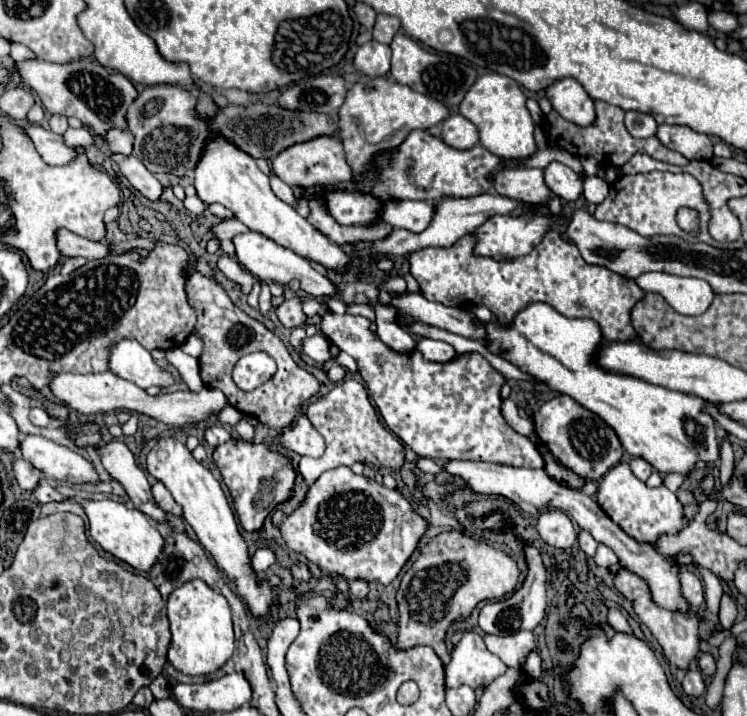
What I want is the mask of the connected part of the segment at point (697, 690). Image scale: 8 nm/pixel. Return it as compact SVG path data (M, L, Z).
M689 669L689 671L685 673L685 679L683 679L681 687L683 687L683 691L685 691L689 697L699 697L699 695L703 695L703 693L705 693L705 683L703 683L701 671Z

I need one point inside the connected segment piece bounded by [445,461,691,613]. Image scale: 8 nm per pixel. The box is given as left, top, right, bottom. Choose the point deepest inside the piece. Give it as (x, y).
(532, 489)

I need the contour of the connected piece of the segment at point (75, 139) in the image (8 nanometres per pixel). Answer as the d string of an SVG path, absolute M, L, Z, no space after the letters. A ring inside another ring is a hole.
M87 127L67 129L63 137L65 137L65 145L69 147L91 147L95 143L95 137Z

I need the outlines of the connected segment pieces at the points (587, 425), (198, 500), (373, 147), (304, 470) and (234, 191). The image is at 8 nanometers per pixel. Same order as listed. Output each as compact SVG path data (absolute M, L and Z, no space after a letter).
M559 395L547 403L543 403L533 417L535 433L539 441L551 451L551 455L567 469L577 473L583 479L599 479L603 477L613 465L621 461L623 447L615 431L599 419L589 409L581 407L567 395Z
M167 437L167 439L159 439L157 447L159 447L159 451L149 451L149 455L147 455L147 471L155 479L163 481L165 487L171 491L173 499L183 507L183 519L197 535L197 541L213 557L219 571L231 579L237 595L243 599L249 613L255 615L257 619L267 619L271 609L277 607L275 589L279 587L281 579L277 575L261 579L253 571L247 543L239 533L235 515L229 507L229 501L227 501L219 481L211 475L211 471L207 467L203 467L199 461L193 459L193 455L185 447L185 443L173 439L173 437Z
M365 77L347 91L345 103L339 109L339 139L343 143L347 163L355 175L365 173L373 167L373 155L381 149L397 147L409 131L429 129L449 115L447 107L427 95L413 91L407 85L393 81L391 77Z
M345 379L337 383L327 395L321 395L317 401L309 403L305 411L311 425L321 431L327 451L321 459L303 456L297 465L297 473L307 481L313 483L323 471L335 469L339 465L353 465L355 461L371 463L377 467L387 467L399 471L405 463L405 447L389 429L385 429L375 413L375 407L369 401L367 389L363 383L355 379Z
M209 135L209 143L205 143L205 151L201 151L201 159L195 167L195 189L203 203L221 203L235 213L235 217L247 225L251 231L257 231L271 241L295 251L305 259L319 261L327 269L347 271L349 255L339 249L339 245L331 243L323 233L319 233L307 219L303 219L291 205L283 203L269 187L269 177L263 175L251 155L245 155L235 143L229 139L221 139L221 135Z

